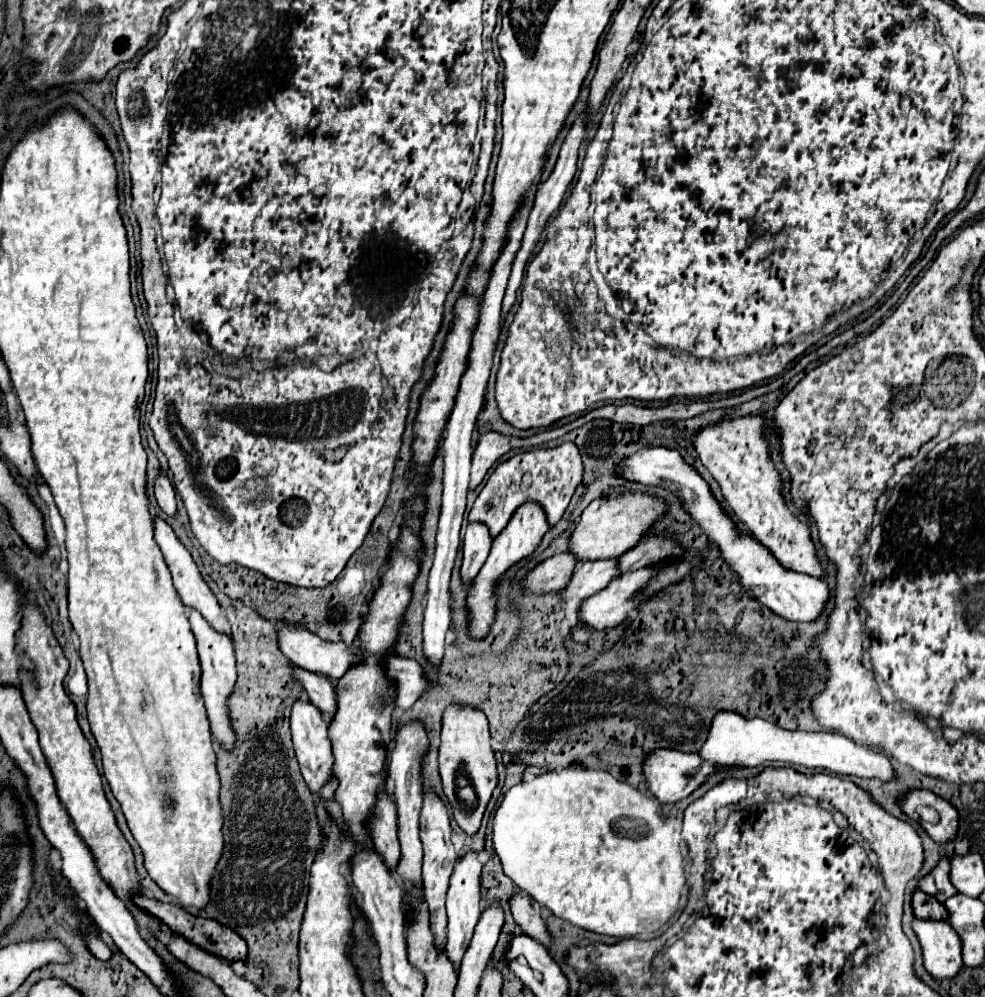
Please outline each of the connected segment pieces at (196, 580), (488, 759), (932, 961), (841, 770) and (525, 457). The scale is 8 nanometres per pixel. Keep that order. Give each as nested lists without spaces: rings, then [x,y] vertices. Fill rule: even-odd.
[[[156,520],[156,524],[154,524],[154,538],[156,538],[158,546],[162,548],[164,560],[166,560],[166,564],[168,564],[168,568],[170,568],[170,574],[172,574],[172,580],[174,580],[174,586],[176,586],[176,590],[178,590],[178,594],[180,594],[182,604],[188,606],[188,608],[198,610],[198,612],[208,620],[208,624],[210,624],[216,632],[226,634],[226,636],[232,636],[232,632],[230,632],[230,624],[220,616],[220,604],[218,604],[216,596],[212,594],[212,590],[208,588],[208,584],[202,580],[196,562],[192,560],[190,552],[184,548],[184,544],[176,538],[176,534],[172,532],[172,528],[170,528],[166,522]]]
[[[448,706],[442,722],[442,742],[438,748],[438,768],[442,778],[442,788],[448,798],[448,804],[452,808],[452,816],[458,822],[458,826],[466,834],[476,834],[484,816],[484,810],[492,798],[492,790],[498,784],[496,774],[496,760],[494,752],[490,748],[490,732],[488,732],[488,720],[480,710],[472,710],[468,706]],[[470,786],[476,794],[476,800],[472,806],[468,806],[460,798],[460,788]]]
[[[914,918],[912,930],[922,946],[922,960],[934,978],[952,978],[960,970],[960,938],[952,934],[952,926],[944,920]]]
[[[718,712],[712,720],[708,742],[702,746],[700,756],[708,758],[708,762],[720,764],[742,764],[742,766],[756,767],[764,761],[782,761],[792,766],[806,766],[806,768],[826,768],[836,775],[862,776],[862,778],[878,778],[878,780],[892,780],[894,768],[888,758],[876,754],[871,747],[854,744],[852,740],[844,738],[836,732],[790,732],[762,718],[746,720],[736,712]]]
[[[562,444],[558,448],[532,448],[524,454],[516,454],[510,460],[502,462],[496,466],[496,470],[490,474],[486,486],[478,494],[470,514],[468,522],[482,522],[488,526],[490,536],[496,538],[506,524],[510,522],[512,514],[526,502],[536,502],[542,506],[548,526],[554,526],[560,518],[562,512],[566,510],[578,480],[582,480],[582,462],[576,446],[572,444]]]

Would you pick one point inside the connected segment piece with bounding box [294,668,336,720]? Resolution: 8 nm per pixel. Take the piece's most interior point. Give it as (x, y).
(320, 692)

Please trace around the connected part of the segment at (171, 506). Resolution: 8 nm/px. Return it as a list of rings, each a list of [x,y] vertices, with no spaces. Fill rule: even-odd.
[[[166,476],[156,478],[154,492],[156,492],[156,500],[158,500],[158,506],[162,508],[162,512],[170,518],[176,516],[176,492]]]

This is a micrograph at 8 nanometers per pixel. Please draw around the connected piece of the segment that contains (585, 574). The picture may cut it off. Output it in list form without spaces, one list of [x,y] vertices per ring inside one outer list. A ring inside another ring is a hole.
[[[618,558],[580,562],[568,588],[564,588],[564,592],[560,594],[564,600],[570,600],[574,596],[580,600],[586,600],[594,596],[598,590],[604,590],[618,576],[620,576]]]

